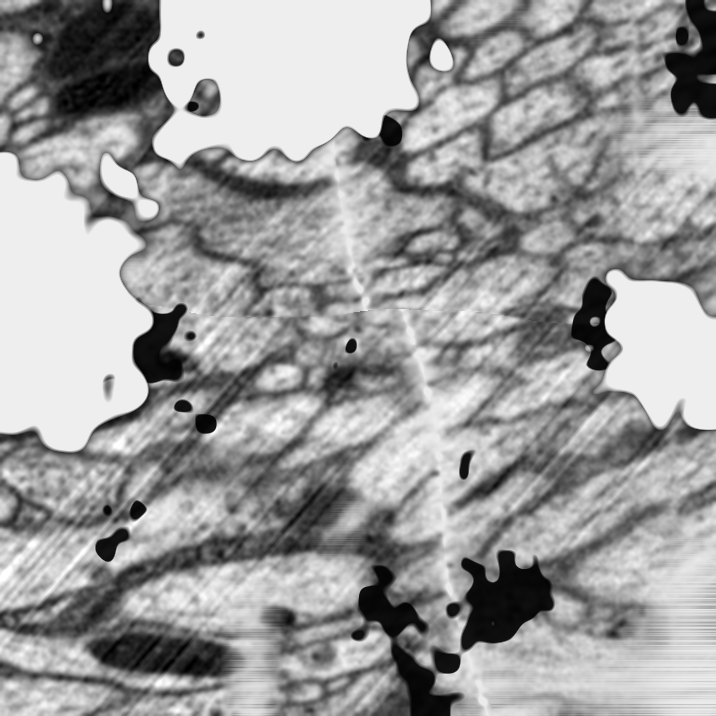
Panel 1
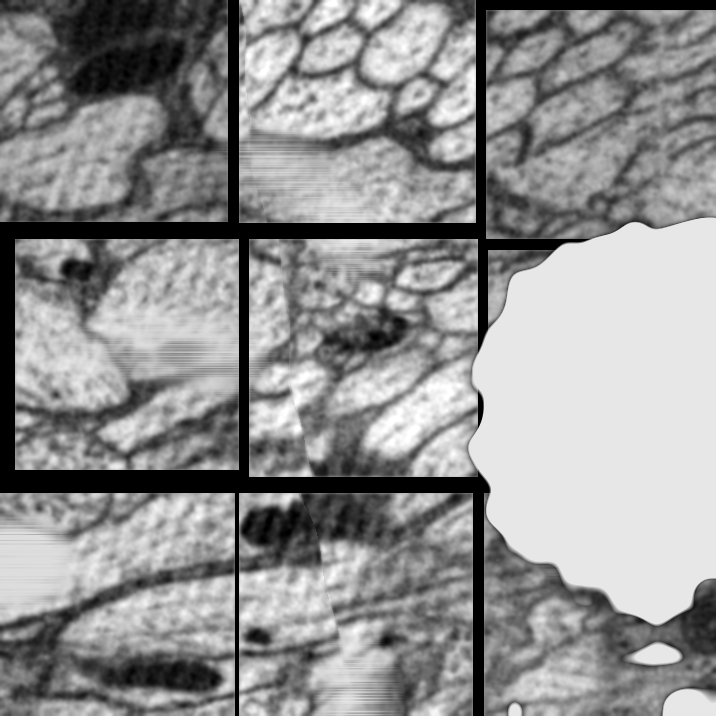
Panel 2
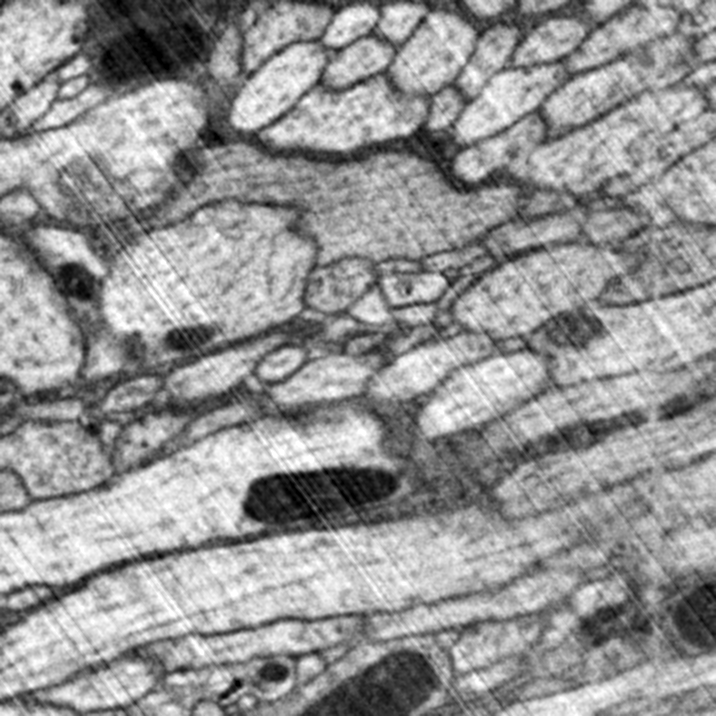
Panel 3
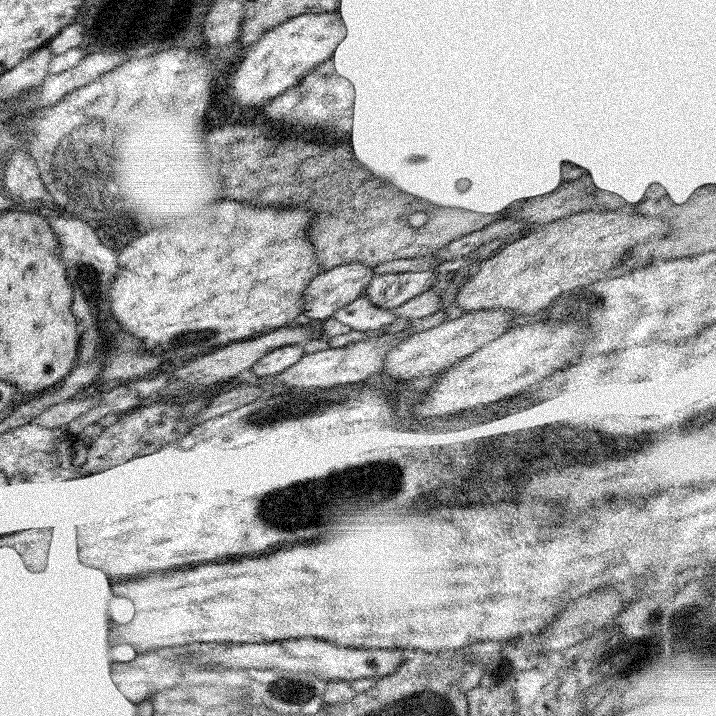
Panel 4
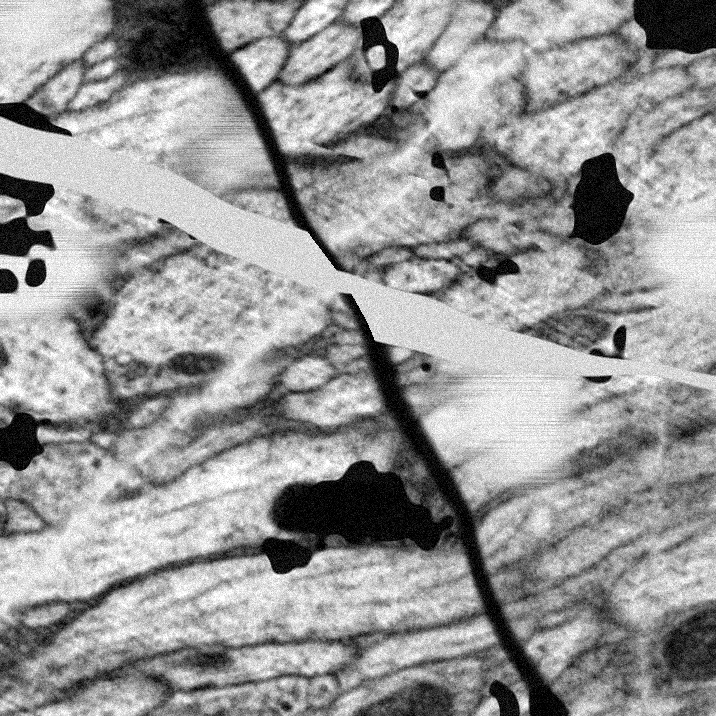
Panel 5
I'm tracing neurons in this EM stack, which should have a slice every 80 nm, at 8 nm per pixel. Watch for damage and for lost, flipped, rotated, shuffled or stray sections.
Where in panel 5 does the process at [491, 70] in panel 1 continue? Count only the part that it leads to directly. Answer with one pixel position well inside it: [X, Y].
[532, 14]

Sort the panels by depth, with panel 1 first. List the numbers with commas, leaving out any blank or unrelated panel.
1, 2, 5, 3, 4

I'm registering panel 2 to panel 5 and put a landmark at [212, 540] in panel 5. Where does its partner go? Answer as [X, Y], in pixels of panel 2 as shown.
[184, 559]

